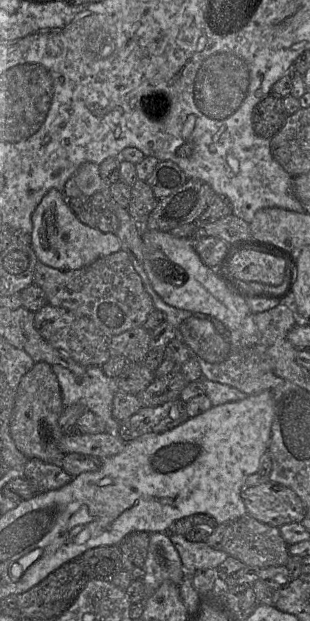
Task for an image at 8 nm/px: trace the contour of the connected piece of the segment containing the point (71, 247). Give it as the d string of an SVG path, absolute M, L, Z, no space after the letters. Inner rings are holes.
M50 189L32 214L32 248L38 260L59 270L77 270L121 250L115 233L104 233L83 224L72 211L62 191Z

